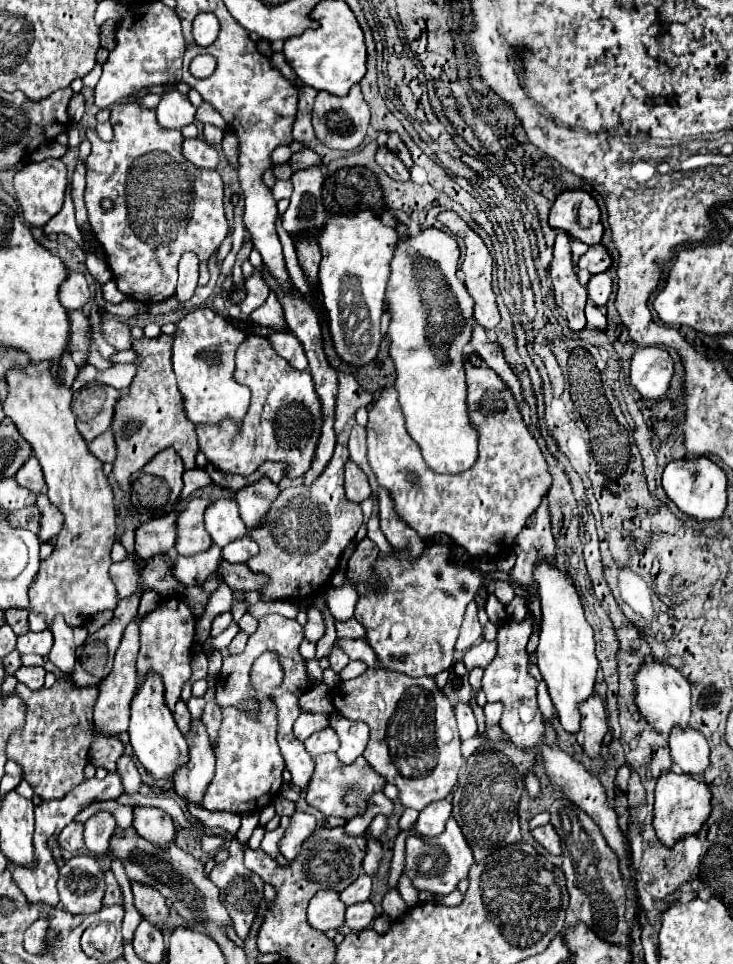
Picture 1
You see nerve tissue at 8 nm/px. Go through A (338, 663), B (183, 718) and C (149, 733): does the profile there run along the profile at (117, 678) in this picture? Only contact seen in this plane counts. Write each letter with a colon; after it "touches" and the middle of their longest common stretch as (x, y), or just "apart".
A: apart
B: apart
C: touches (129, 709)

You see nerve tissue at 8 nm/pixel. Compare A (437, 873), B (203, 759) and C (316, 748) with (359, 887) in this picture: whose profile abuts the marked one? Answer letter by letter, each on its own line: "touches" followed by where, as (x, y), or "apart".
A: apart
B: apart
C: apart

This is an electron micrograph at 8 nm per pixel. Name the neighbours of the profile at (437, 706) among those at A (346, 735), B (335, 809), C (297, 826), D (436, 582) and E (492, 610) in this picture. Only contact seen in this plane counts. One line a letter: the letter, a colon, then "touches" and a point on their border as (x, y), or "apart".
A: touches (359, 721)
B: touches (374, 768)
C: apart
D: touches (404, 673)
E: apart

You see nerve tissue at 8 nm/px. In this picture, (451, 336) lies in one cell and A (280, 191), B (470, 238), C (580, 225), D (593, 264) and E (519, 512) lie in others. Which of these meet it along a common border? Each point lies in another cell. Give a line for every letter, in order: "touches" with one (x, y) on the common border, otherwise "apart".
A: apart
B: touches (473, 303)
C: apart
D: apart
E: touches (418, 444)

